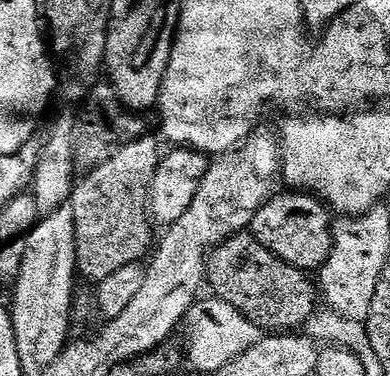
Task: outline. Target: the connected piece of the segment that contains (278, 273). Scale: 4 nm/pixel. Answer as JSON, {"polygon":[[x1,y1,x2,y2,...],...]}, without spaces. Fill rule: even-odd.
{"polygon":[[250,233,232,235,230,239,220,243,218,247,210,252,205,276,206,286,212,287,214,298,222,302,228,302,233,308,239,310,248,321,253,322,267,333,291,333,302,328,307,320,316,310,316,292,312,291,311,283,306,274,282,263,269,249,265,249]]}

